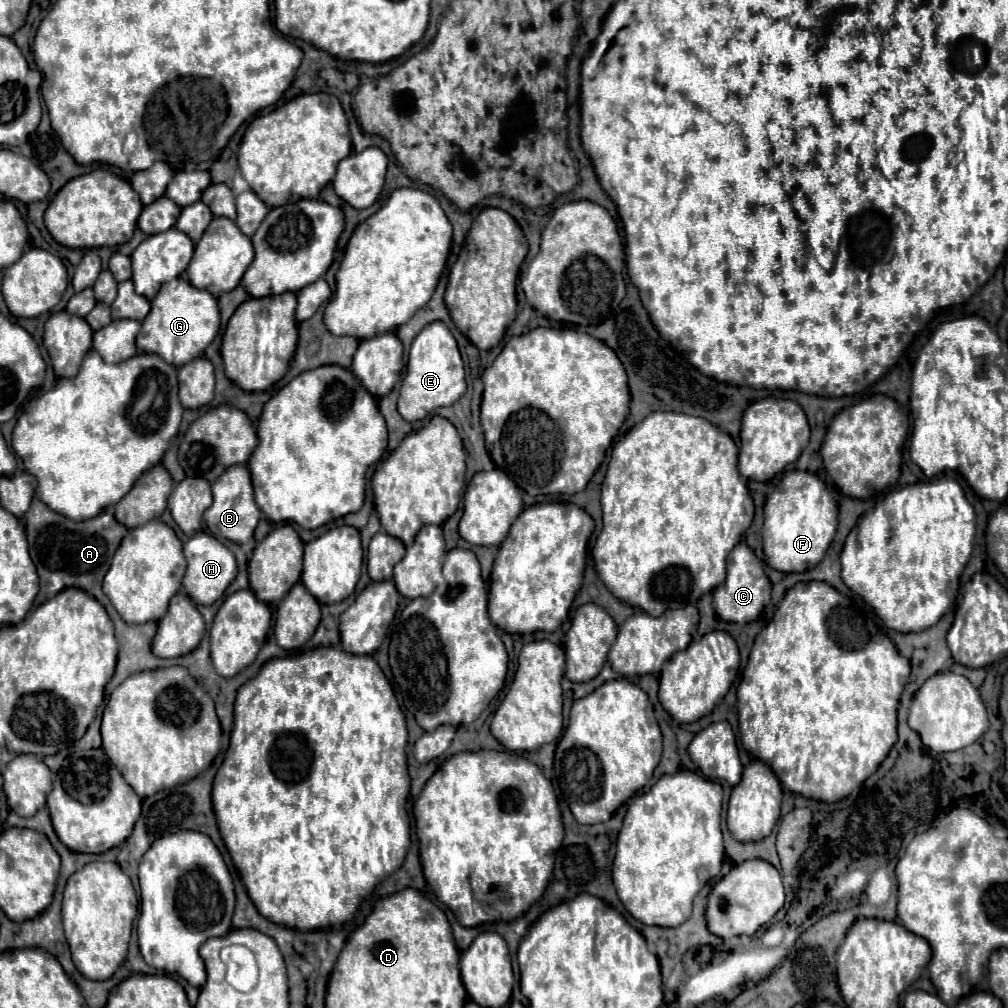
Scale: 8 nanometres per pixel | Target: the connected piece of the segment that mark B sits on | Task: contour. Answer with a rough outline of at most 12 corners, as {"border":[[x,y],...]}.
{"border":[[229,467],[213,485],[213,537],[247,543],[259,521],[251,475]]}

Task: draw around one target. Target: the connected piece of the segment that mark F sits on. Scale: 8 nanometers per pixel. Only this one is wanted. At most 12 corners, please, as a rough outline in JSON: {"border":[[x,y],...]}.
{"border":[[807,471],[765,501],[771,569],[815,567],[837,531],[837,503]]}

